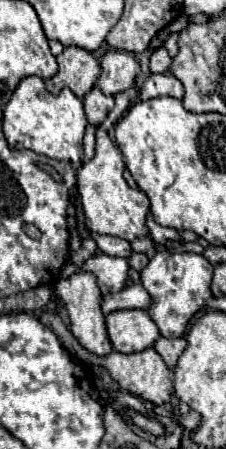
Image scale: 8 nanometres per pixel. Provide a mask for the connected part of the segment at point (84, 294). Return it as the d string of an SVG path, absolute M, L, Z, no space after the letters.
M74 274L66 280L58 280L54 292L64 300L66 310L70 314L70 332L74 334L74 338L80 342L80 346L84 346L88 352L92 352L94 356L108 356L112 352L108 334L106 334L106 324L104 324L104 314L100 310L100 290L96 286L96 278L92 274Z

